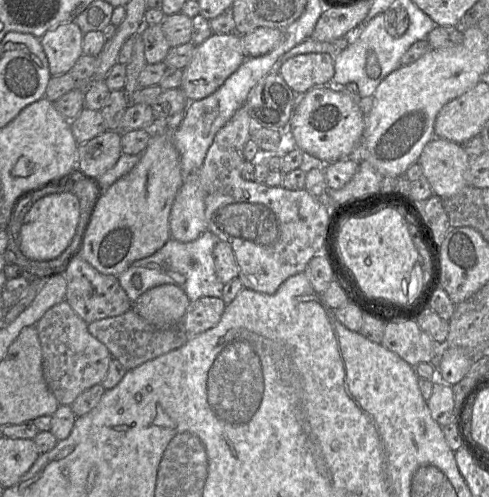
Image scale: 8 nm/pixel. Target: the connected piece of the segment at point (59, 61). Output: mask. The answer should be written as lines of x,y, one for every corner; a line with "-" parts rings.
68,22
47,31
41,38
52,76
68,73
83,55
83,32
74,22

